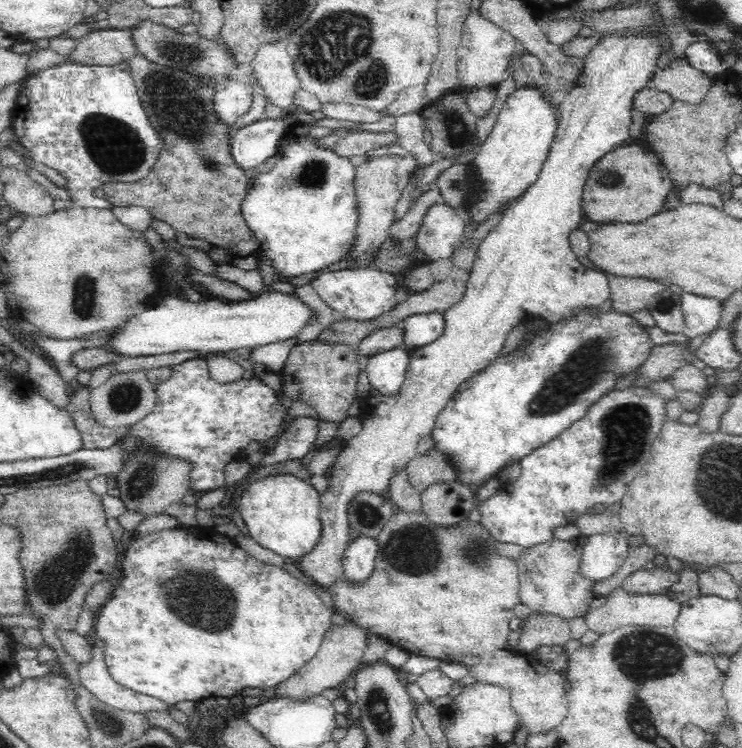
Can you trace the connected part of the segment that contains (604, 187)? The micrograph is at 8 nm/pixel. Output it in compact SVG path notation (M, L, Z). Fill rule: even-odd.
M627 143L606 154L591 170L583 188L584 217L596 223L638 222L663 210L674 184L656 152Z

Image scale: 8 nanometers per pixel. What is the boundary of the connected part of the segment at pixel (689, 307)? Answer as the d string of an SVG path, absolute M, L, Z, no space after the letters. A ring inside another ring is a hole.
M680 289L684 313L683 332L690 337L704 336L718 329L724 301L713 296L702 296Z

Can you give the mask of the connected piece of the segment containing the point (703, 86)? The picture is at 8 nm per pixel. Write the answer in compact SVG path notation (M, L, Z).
M684 54L672 60L667 68L656 71L651 84L671 94L674 101L685 99L686 102L698 102L706 96L711 82L712 78L692 66Z

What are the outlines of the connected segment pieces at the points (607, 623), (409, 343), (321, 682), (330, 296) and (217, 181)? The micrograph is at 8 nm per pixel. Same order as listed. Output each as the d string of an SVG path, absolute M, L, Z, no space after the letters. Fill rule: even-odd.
M624 586L614 588L608 596L604 597L604 602L598 608L590 608L585 617L588 627L598 634L606 634L625 625L634 626L671 626L676 615L682 608L682 602L676 602L668 595L661 594L634 594L628 592Z
M436 310L426 314L413 314L405 320L405 327L408 328L408 332L406 332L406 340L402 346L404 350L412 351L416 347L427 346L445 332L444 313L442 310Z
M344 616L346 622L344 624L333 624L327 627L323 636L323 640L316 650L316 654L312 658L308 658L294 672L276 684L277 694L293 694L296 698L308 698L308 696L316 696L318 692L326 688L342 687L342 682L348 674L351 675L352 670L362 661L363 654L368 646L368 631L366 627L358 623L358 620Z
M375 265L367 269L322 272L309 282L324 302L349 321L374 321L397 305L398 284L393 273L381 271Z
M139 52L130 56L128 62L142 108L148 114L150 126L162 140L162 148L159 148L150 172L142 178L134 182L104 182L100 187L105 192L105 198L116 206L144 206L153 218L167 222L175 230L203 238L212 246L229 249L235 255L253 254L259 249L260 241L248 226L241 204L248 194L254 173L244 170L237 163L233 155L232 126L222 120L216 110L213 98L224 79L221 75L194 74L189 70L182 70L181 67L164 66L152 62ZM196 98L204 98L204 108L198 104Z

